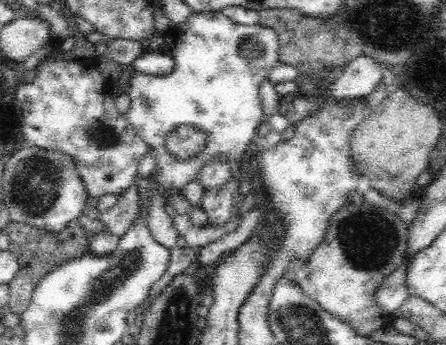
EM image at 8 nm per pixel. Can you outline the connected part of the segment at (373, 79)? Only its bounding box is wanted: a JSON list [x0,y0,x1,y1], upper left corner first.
[325,55,385,100]

